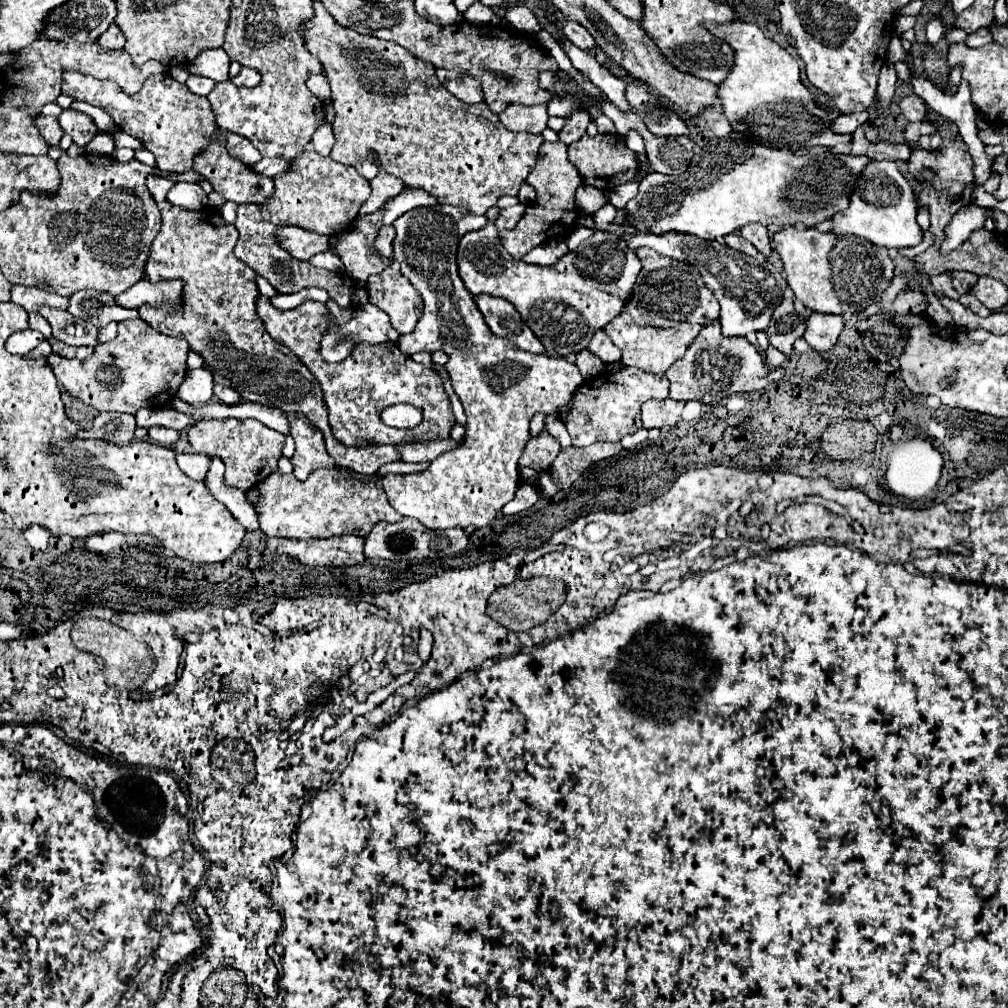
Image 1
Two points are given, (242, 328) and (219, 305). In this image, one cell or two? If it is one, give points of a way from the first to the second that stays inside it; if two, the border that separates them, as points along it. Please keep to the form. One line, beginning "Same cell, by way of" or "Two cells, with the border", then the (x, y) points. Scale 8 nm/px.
Same cell, by way of (233, 327)

